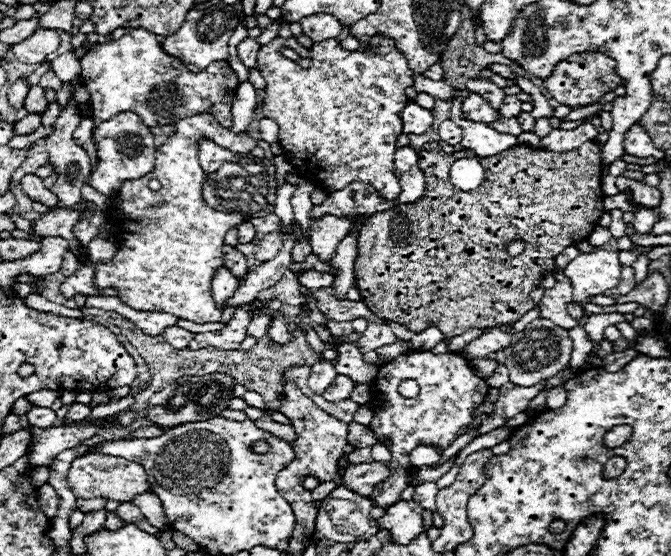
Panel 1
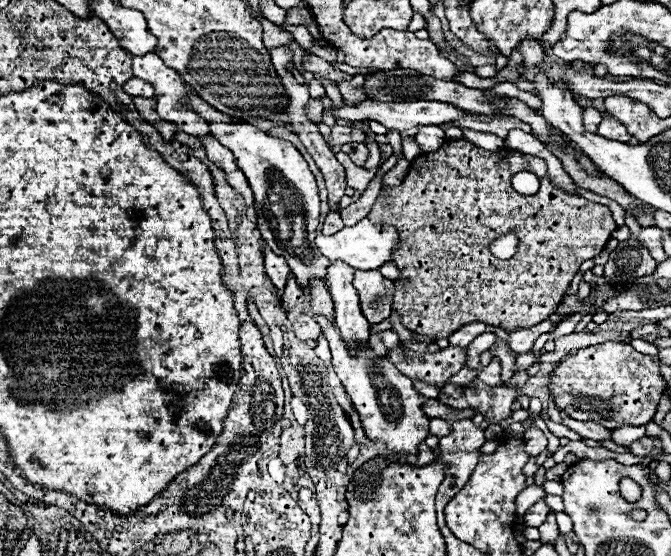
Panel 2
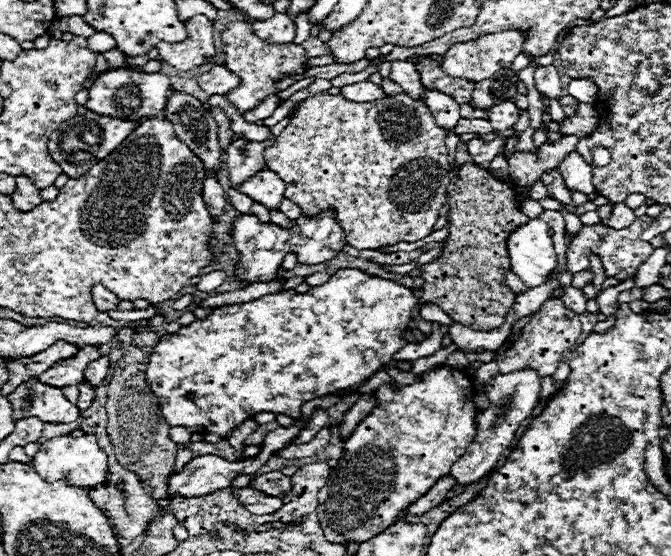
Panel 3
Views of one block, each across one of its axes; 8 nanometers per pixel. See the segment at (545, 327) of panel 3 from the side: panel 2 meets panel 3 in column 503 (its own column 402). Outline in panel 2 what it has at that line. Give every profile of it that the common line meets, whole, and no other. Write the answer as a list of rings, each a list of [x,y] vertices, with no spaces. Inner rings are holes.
[[[398,346],[388,354],[388,358],[408,378],[442,388],[444,382],[464,366],[466,354],[458,348],[444,348],[436,354],[416,354],[404,346]]]

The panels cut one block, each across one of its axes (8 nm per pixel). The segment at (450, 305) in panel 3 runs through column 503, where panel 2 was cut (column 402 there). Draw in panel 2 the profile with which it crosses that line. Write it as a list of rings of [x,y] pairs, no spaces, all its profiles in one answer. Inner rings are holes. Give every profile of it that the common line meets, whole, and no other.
[[[446,140],[440,150],[420,154],[402,184],[382,188],[368,220],[394,226],[398,232],[398,246],[392,252],[392,260],[400,270],[400,278],[394,280],[392,310],[400,314],[400,322],[408,330],[432,340],[448,338],[470,322],[486,322],[512,332],[548,320],[550,314],[544,310],[544,302],[556,302],[558,306],[580,264],[598,256],[618,228],[606,206],[588,202],[550,182],[542,158],[508,148],[486,152],[468,140]],[[524,170],[536,174],[540,180],[540,190],[532,196],[514,192],[510,184],[514,174]],[[504,234],[518,238],[518,252],[508,260],[498,260],[492,256],[490,246]]]

